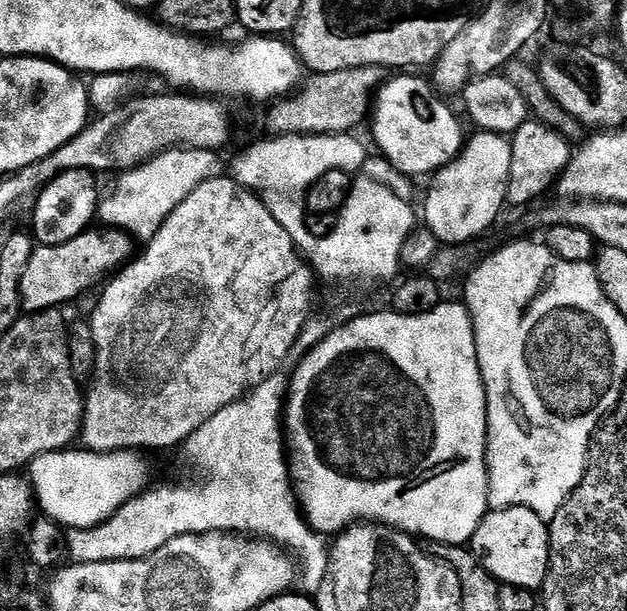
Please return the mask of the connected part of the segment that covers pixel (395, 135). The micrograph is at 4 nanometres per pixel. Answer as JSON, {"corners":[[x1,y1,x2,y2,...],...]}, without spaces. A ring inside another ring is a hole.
{"corners":[[406,72,403,78,394,78,377,91,372,106,374,142,382,154,402,174,427,174,447,166,464,145,462,126,458,118,437,98,435,87,422,78,413,78]]}

